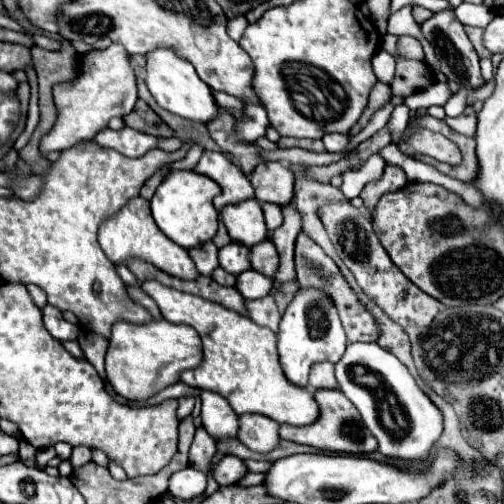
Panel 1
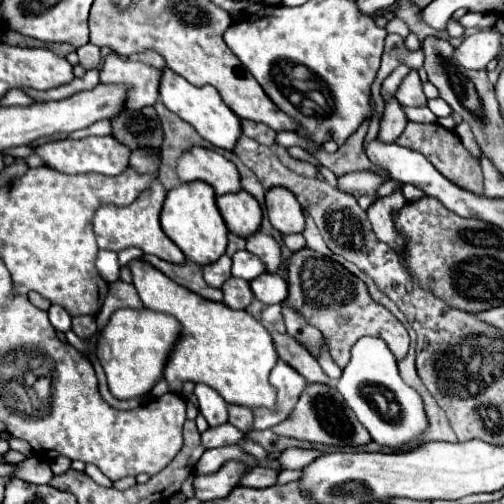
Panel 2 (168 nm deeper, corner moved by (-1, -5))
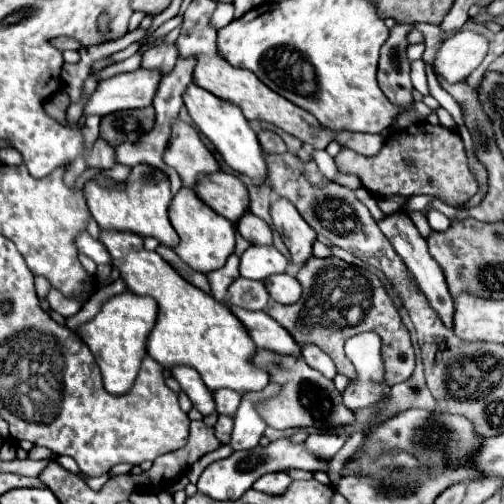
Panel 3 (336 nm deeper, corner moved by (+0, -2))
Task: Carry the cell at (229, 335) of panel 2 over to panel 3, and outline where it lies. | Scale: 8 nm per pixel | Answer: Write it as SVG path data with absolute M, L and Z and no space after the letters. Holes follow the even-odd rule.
M101 231L99 241L109 251L111 263L119 269L129 291L137 295L149 295L159 305L155 327L147 337L147 353L157 363L167 369L173 365L189 365L197 369L203 383L211 391L221 387L233 389L237 393L265 389L267 373L249 361L257 347L251 343L247 329L235 315L231 315L227 307L187 283L155 251L147 251L143 247L143 237L133 235L131 231Z

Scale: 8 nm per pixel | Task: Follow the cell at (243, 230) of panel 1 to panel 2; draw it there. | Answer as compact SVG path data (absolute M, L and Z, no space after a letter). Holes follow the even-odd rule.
M240 190L236 194L224 194L216 198L220 214L228 230L240 238L250 238L260 230L262 208L254 196Z

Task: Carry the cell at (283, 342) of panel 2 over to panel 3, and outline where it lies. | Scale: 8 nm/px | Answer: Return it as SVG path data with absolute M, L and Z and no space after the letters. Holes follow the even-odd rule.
M225 303L225 305L247 327L247 333L251 335L253 343L259 349L269 349L275 353L295 355L295 357L301 355L301 351L299 351L295 339L289 335L289 331L285 327L281 327L265 311L247 311L247 309L235 307L231 303Z

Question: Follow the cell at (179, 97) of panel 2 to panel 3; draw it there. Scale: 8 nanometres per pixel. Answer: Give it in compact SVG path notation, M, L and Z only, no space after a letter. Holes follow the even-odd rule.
M189 85L185 95L183 95L185 107L193 119L193 123L199 127L199 131L213 143L213 147L217 149L217 153L225 159L225 163L241 173L247 175L251 179L253 185L261 187L267 181L267 163L265 163L265 153L259 145L257 133L251 129L251 125L247 123L247 119L243 117L241 109L233 103L223 103L223 99L215 97L213 93L197 87L197 85Z

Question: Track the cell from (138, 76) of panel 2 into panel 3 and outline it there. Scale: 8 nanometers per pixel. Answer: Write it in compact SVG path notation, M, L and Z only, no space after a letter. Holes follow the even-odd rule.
M159 43L143 53L141 67L145 69L159 69L163 73L169 73L179 59L179 51L175 43Z

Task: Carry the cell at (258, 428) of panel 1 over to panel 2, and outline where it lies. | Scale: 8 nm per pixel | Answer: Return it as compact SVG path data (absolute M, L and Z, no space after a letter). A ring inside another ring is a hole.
M228 406L228 422L232 426L236 426L238 430L242 430L244 434L252 430L252 424L254 424L254 414L250 408L242 408L242 406Z

